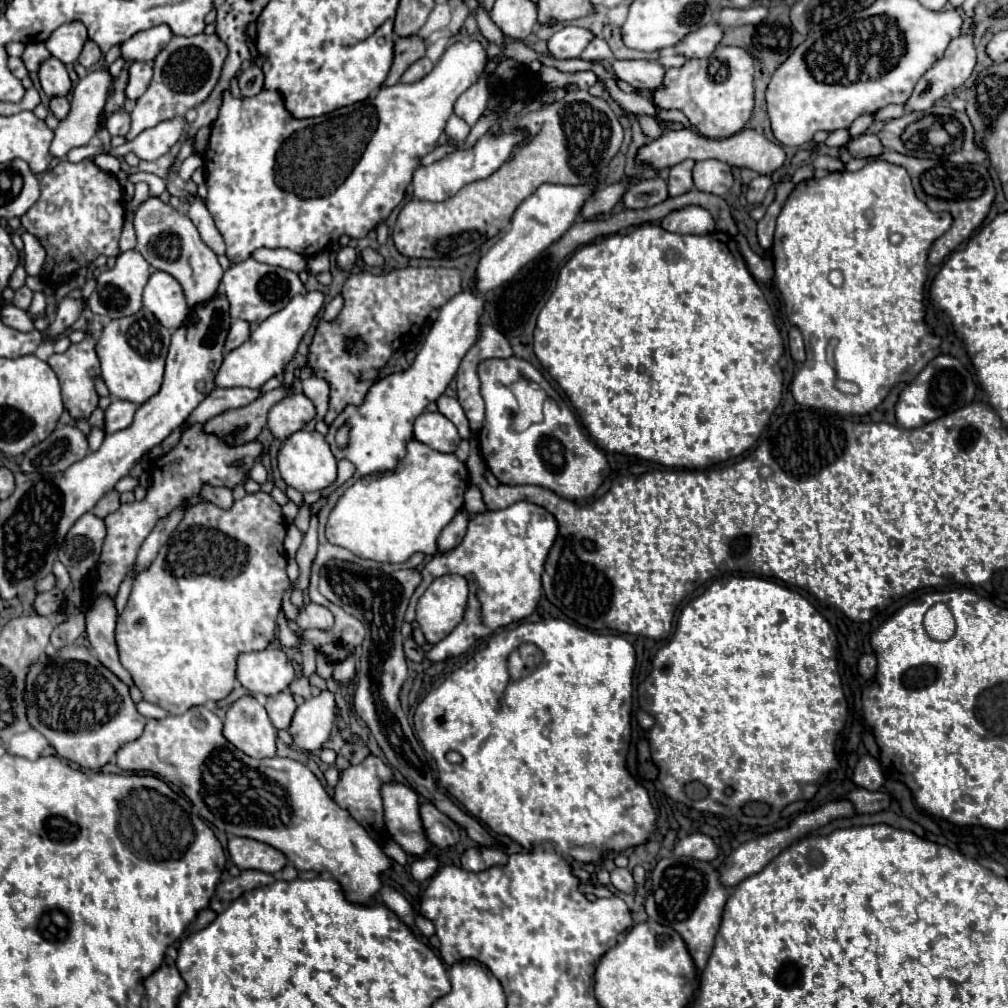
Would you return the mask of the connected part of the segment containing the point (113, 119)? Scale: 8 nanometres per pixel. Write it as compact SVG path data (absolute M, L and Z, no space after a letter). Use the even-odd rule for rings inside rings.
M117 112L115 116L109 116L107 120L107 130L111 136L125 136L131 128L131 118L127 112Z

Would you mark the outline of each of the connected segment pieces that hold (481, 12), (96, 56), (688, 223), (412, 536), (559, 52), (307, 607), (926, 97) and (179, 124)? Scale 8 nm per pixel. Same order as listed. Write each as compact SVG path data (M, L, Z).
M477 6L475 14L477 14L477 24L479 24L481 34L483 34L489 42L495 42L495 44L499 44L499 46L501 46L501 44L505 44L503 32L501 32L501 30L499 30L499 26L491 20L489 12L487 12L483 6Z
M87 40L87 44L83 46L83 52L81 52L81 56L79 56L77 62L79 62L81 66L85 66L85 68L91 68L91 66L97 64L101 58L103 58L103 54L101 54L99 46L97 46L93 40Z
M685 206L667 214L661 220L661 226L677 234L709 234L715 230L715 220L707 210L699 206Z
M409 440L407 454L399 462L393 472L381 476L367 476L357 480L345 494L339 498L335 508L329 512L327 520L327 540L331 544L351 550L359 558L369 558L377 562L405 562L415 552L435 554L437 552L437 536L451 522L451 518L463 508L463 494L467 488L469 472L467 466L455 458L455 454L443 454L419 440Z
M565 26L563 30L555 32L551 36L551 40L547 42L549 52L559 58L579 58L581 52L587 48L587 44L595 38L595 34L587 28L579 28L579 26Z
M309 602L309 604L303 604L303 606L301 606L301 610L299 610L295 622L299 624L301 630L307 630L307 628L329 630L331 624L333 624L333 616L331 616L331 612L329 612L325 606Z
M961 34L955 40L951 40L951 44L947 46L945 54L925 72L925 76L919 80L919 84L915 86L913 94L909 96L909 100L905 102L909 112L917 112L917 110L927 110L933 106L935 100L945 98L947 94L951 94L953 90L957 90L959 86L963 86L963 82L971 76L975 68L975 44L973 44L973 34Z
M185 116L163 120L157 126L143 130L135 140L112 148L109 154L119 158L124 157L127 152L133 152L141 160L157 160L181 138L185 124L187 124Z

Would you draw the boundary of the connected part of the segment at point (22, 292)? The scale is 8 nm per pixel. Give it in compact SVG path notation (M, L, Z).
M21 286L21 288L15 292L13 304L15 304L17 308L27 310L27 308L29 308L29 304L31 304L31 298L33 298L33 292L31 292L27 286Z

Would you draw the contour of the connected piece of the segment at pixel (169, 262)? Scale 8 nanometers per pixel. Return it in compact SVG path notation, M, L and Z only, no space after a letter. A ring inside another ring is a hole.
M149 198L137 208L133 226L137 234L135 250L141 252L151 266L171 274L181 284L191 314L195 312L197 306L203 306L217 296L221 288L223 268L217 262L217 254L201 240L195 224L189 220L187 214L173 210L159 198Z

